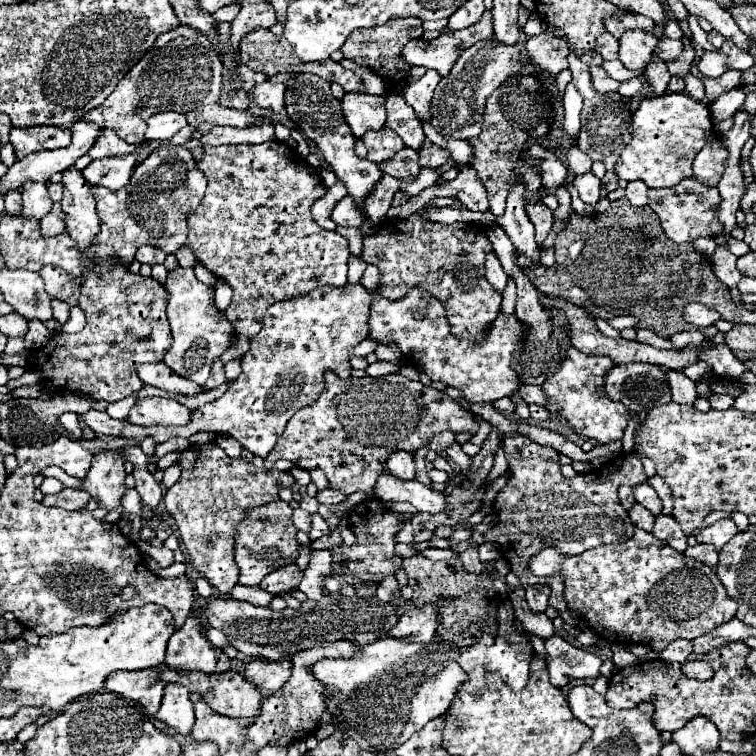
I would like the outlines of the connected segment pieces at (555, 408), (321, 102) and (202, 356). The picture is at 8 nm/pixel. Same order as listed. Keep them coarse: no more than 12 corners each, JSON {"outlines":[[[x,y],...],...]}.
{"outlines":[[[569,347],[541,387],[551,419],[597,443],[621,439],[627,407],[603,387],[615,363]],[[325,79],[285,83],[285,109],[357,207],[383,173],[355,135]],[[193,269],[169,273],[163,363],[205,385],[235,331]]]}

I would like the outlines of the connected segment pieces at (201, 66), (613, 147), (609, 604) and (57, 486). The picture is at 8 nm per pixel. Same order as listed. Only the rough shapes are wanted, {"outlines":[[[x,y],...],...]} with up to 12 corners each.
{"outlines":[[[159,35],[85,119],[143,143],[153,113],[217,103],[221,53]],[[569,53],[583,97],[577,147],[605,163],[601,183],[615,191],[613,165],[631,141],[629,103],[593,89],[590,68]],[[637,529],[533,575],[611,643],[657,659],[735,617],[711,567]],[[45,477],[41,485],[43,495],[59,493],[65,485],[55,477]]]}

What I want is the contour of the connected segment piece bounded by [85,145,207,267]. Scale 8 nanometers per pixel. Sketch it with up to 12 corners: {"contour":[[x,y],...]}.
{"contour":[[163,145],[121,191],[93,187],[87,259],[129,267],[185,245],[205,195],[189,149]]}

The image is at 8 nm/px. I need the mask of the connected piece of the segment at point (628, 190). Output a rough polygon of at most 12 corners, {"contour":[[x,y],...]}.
{"contour":[[631,181],[625,197],[633,205],[647,205],[647,187],[643,181]]}

